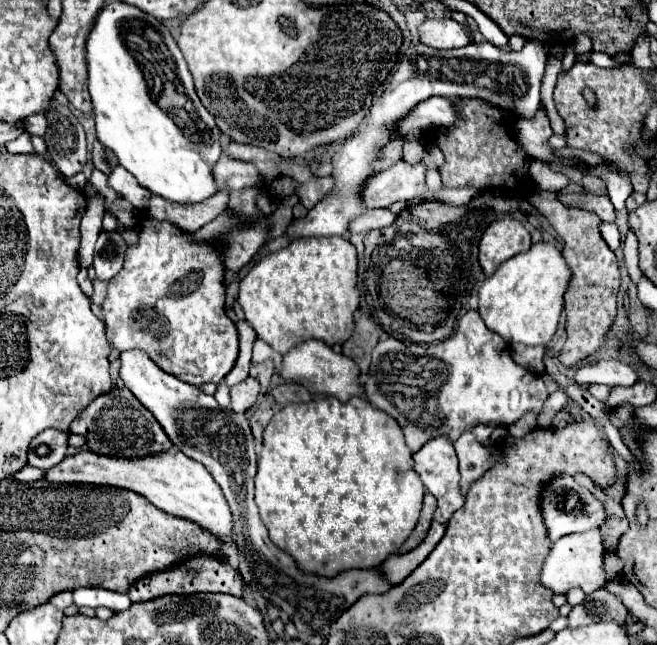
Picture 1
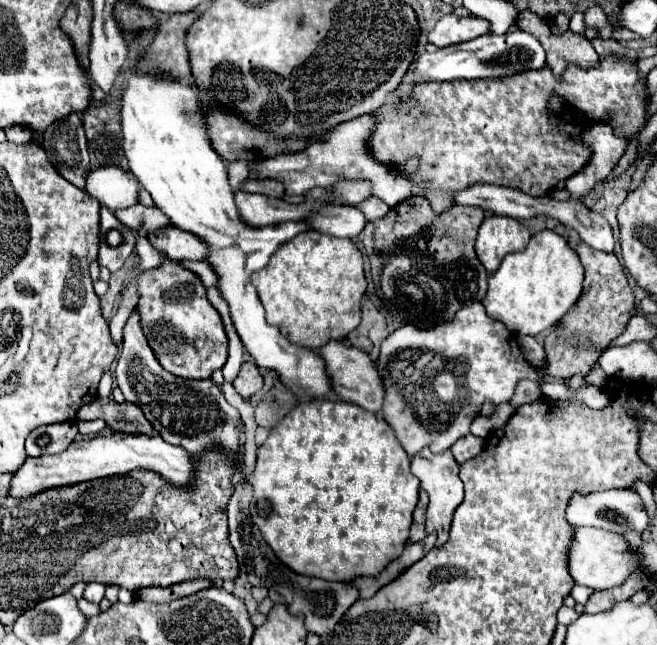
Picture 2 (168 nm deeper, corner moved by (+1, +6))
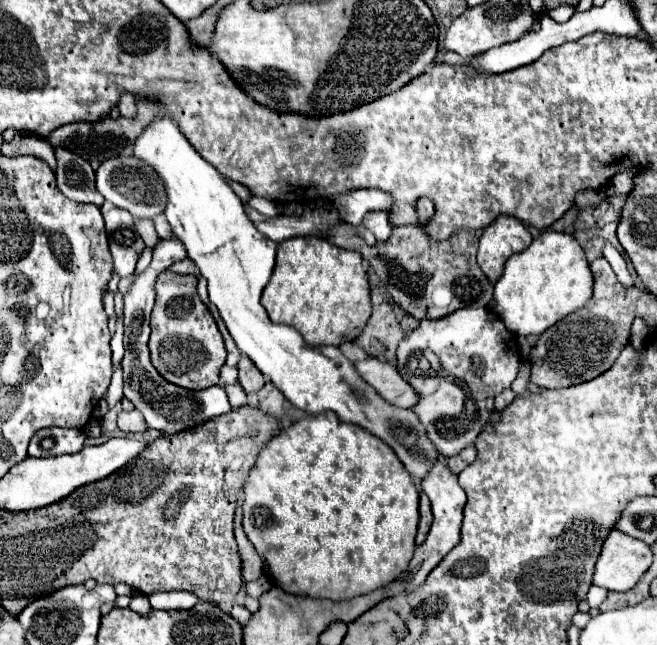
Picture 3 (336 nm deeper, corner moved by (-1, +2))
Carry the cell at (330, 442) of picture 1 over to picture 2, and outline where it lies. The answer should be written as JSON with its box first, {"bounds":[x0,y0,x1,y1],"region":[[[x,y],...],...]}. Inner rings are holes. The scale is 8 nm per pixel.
{"bounds":[250,398,420,580],"region":[[[312,398],[312,402],[302,402],[296,406],[290,414],[286,414],[272,430],[268,440],[258,448],[258,462],[250,476],[254,498],[250,502],[250,514],[254,524],[264,534],[264,540],[270,544],[270,548],[276,552],[276,556],[294,572],[316,576],[322,580],[354,580],[356,576],[378,576],[384,566],[398,558],[404,544],[408,542],[408,532],[412,524],[412,512],[418,504],[418,490],[420,480],[410,472],[410,458],[406,458],[406,452],[400,448],[398,438],[394,436],[394,430],[386,420],[378,418],[374,412],[366,412],[364,408],[344,402],[344,400],[328,400],[328,398]]]}

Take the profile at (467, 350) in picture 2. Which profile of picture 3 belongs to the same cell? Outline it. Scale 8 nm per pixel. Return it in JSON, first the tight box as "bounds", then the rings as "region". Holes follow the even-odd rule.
{"bounds":[396,308,520,456],"region":[[[462,308],[462,310],[452,312],[452,316],[444,316],[444,318],[440,318],[440,320],[422,320],[420,326],[418,326],[410,336],[406,336],[406,338],[400,342],[400,346],[398,346],[398,362],[396,362],[396,366],[398,366],[400,374],[404,376],[404,380],[410,382],[410,384],[414,386],[414,390],[420,394],[420,404],[418,404],[414,410],[416,410],[416,414],[420,416],[422,424],[424,424],[426,430],[428,430],[428,438],[436,444],[436,448],[438,448],[438,452],[440,452],[442,456],[454,456],[454,454],[458,454],[460,450],[464,450],[466,446],[474,444],[476,436],[482,432],[486,420],[488,420],[490,414],[494,412],[494,396],[500,394],[504,388],[510,388],[512,380],[516,378],[518,364],[520,364],[520,358],[518,358],[518,346],[516,346],[514,334],[506,330],[504,322],[502,322],[502,320],[496,316],[496,312],[492,312],[490,308]]]}

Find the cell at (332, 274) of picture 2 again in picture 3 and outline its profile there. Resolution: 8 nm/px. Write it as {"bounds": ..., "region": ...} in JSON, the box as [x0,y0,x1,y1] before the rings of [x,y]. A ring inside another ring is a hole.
{"bounds":[262,236,372,346],"region":[[[296,236],[278,244],[276,266],[262,292],[262,306],[276,324],[294,326],[308,344],[340,346],[360,336],[372,304],[362,256],[318,236]]]}

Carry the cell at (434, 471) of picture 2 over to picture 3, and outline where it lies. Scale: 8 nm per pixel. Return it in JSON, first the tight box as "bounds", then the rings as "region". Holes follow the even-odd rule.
{"bounds":[406,464,466,592],"region":[[[434,464],[430,474],[422,480],[422,490],[428,494],[430,502],[432,502],[432,512],[434,512],[434,522],[432,528],[428,532],[428,538],[422,546],[416,548],[410,564],[408,564],[408,574],[410,574],[410,582],[406,586],[406,592],[418,588],[420,584],[424,584],[426,576],[440,564],[440,560],[460,542],[460,526],[462,526],[462,510],[466,504],[466,494],[458,484],[458,478],[448,470],[446,464]]]}

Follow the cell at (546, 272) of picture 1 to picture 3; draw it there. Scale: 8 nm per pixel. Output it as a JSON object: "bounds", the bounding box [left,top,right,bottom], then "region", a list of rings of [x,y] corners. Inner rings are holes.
{"bounds":[494,230,592,336],"region":[[[544,230],[524,252],[508,258],[504,274],[494,284],[494,310],[510,332],[538,336],[564,316],[586,306],[592,298],[592,286],[590,264],[578,240],[566,232]]]}

